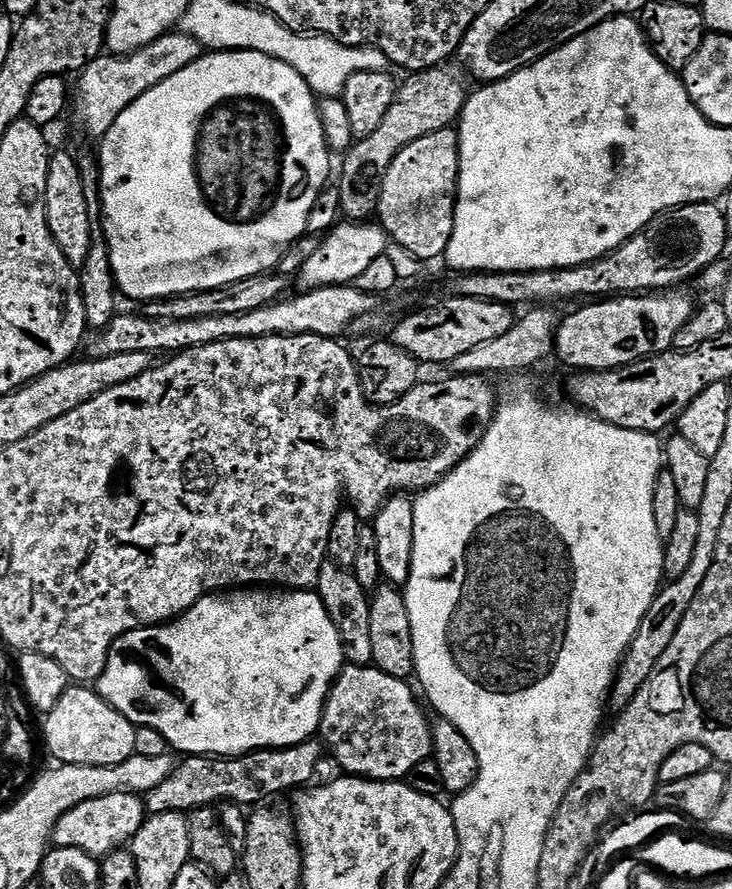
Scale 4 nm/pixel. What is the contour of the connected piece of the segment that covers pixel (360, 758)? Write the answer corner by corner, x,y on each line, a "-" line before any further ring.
349,663
346,668
346,676
348,672
348,768
347,775
362,776
365,780
390,780
393,782
403,781
411,774
419,763
423,760
433,759
432,754
432,726
433,721
428,720
428,716
424,713
425,705
422,703
421,697
412,693
411,683
408,680
399,680
398,678
390,678
390,674
386,674
382,670
378,670
375,666
367,666
363,668
360,664

